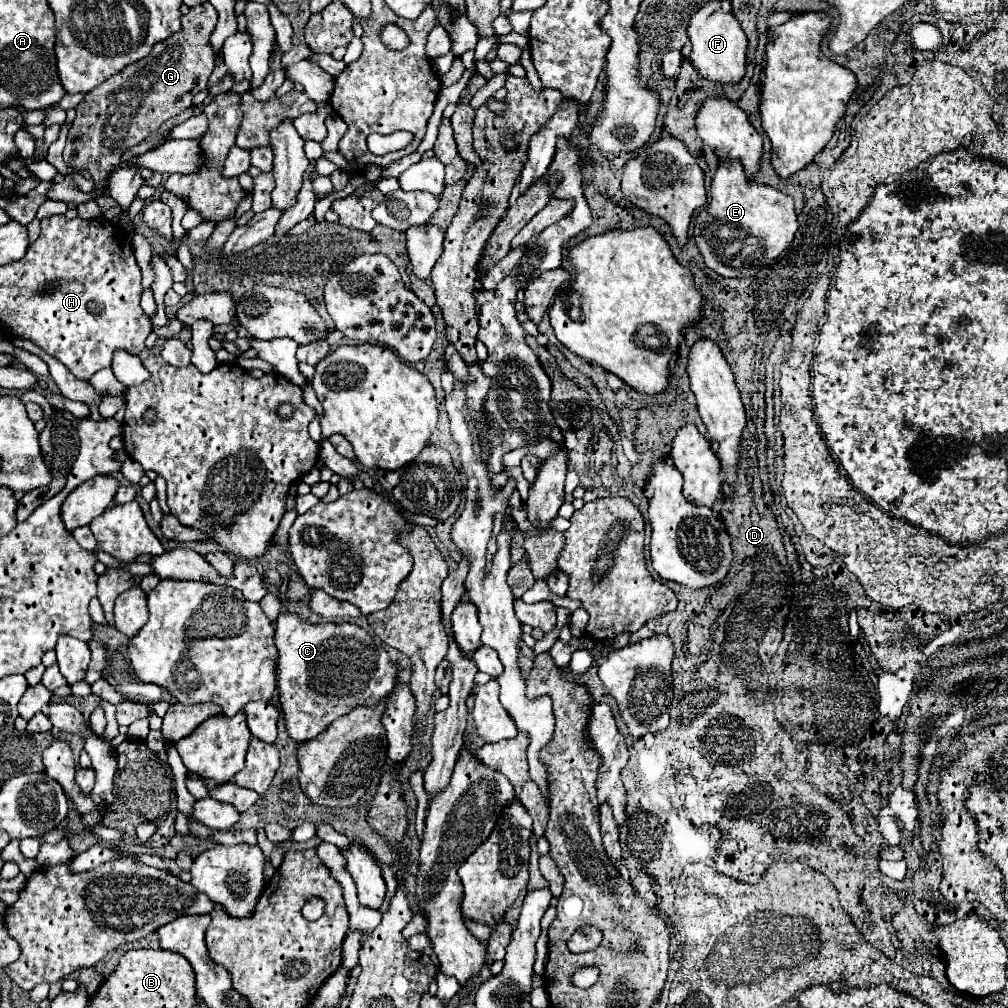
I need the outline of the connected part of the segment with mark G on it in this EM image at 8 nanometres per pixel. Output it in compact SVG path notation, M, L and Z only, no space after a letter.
M210 2L198 4L190 8L188 14L182 16L182 30L166 38L164 42L158 42L152 48L152 54L148 58L142 58L140 62L134 62L132 66L126 66L120 74L108 78L94 90L86 94L86 98L76 106L76 120L72 122L72 128L68 132L68 142L64 148L64 162L78 170L88 170L88 174L94 178L94 184L106 186L108 172L120 164L120 156L140 144L146 136L150 136L162 122L168 118L174 118L188 110L192 106L192 98L196 92L206 88L208 76L214 70L214 48L210 44L210 34L216 28L218 12Z

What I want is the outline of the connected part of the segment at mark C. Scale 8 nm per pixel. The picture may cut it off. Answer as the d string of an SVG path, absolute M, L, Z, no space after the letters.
M284 612L276 620L274 642L278 648L278 700L282 704L284 718L288 720L288 734L298 742L316 738L328 728L328 724L348 714L356 706L374 706L380 698L392 692L396 678L400 676L400 668L390 660L388 652L378 648L372 636L356 624L328 622L322 626L312 626L296 614Z

